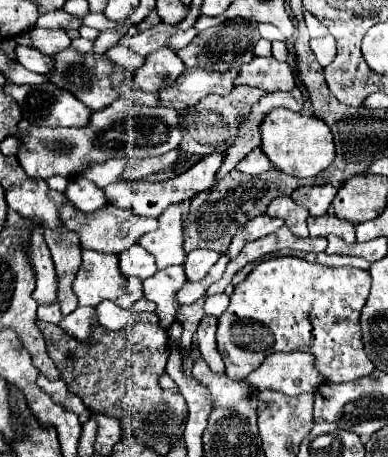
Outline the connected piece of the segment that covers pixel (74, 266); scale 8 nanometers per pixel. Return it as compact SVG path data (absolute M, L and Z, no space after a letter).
M47 228L43 232L45 242L51 250L53 264L57 270L57 282L59 282L59 292L57 300L61 304L61 312L73 312L77 308L75 294L71 290L71 284L77 276L77 270L81 266L81 244L79 236L75 232L69 232L67 228Z

